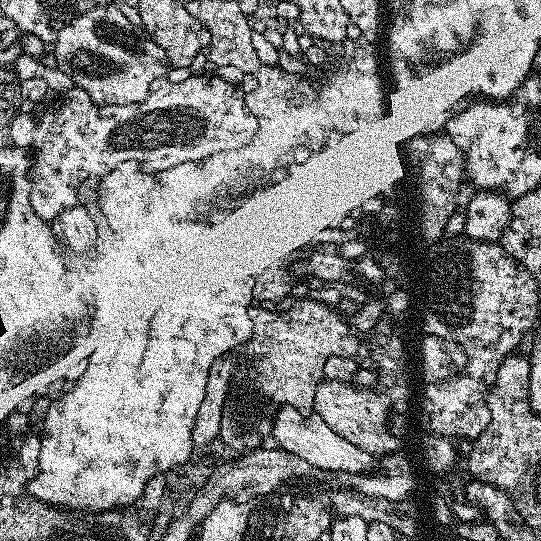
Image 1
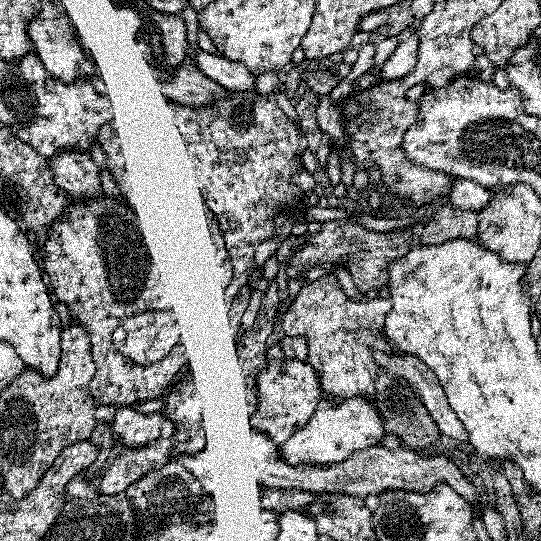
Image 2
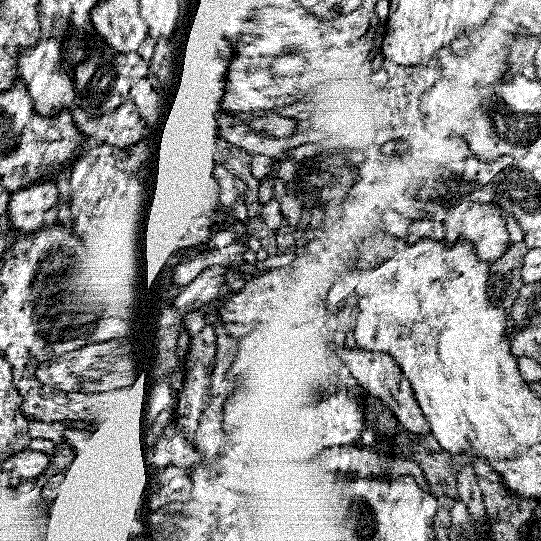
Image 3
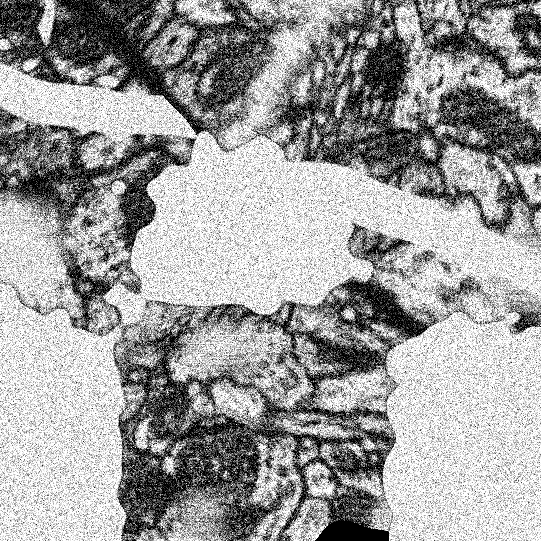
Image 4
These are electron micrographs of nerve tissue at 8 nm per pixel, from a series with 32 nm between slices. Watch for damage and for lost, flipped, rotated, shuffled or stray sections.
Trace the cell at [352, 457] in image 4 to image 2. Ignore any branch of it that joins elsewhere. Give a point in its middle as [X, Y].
[344, 518]

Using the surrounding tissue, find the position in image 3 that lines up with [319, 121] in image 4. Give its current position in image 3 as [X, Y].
[253, 226]

